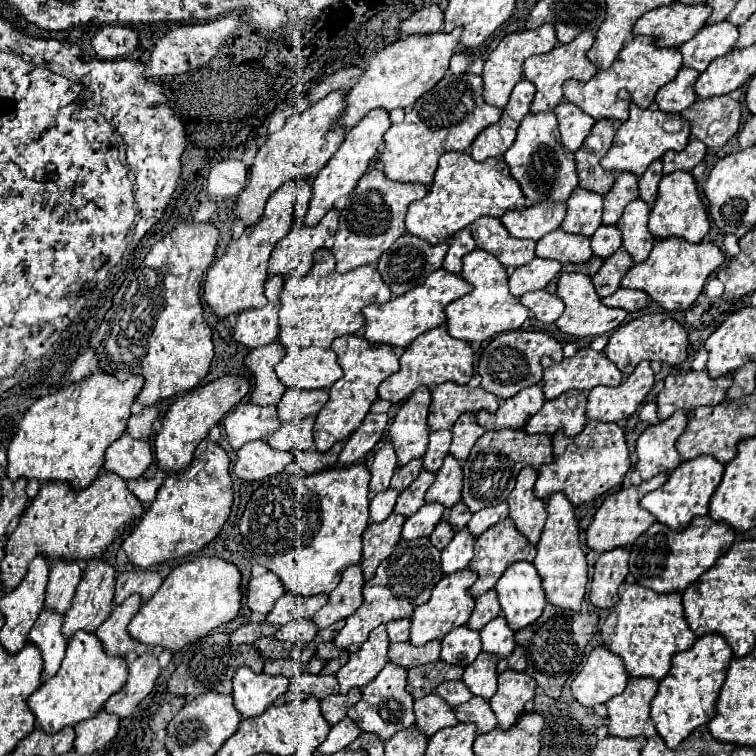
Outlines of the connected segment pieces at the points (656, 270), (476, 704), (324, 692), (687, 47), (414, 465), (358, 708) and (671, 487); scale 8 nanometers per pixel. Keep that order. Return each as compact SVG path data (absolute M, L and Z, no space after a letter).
M680 238L656 240L650 256L644 262L634 264L626 272L626 276L622 278L622 286L646 292L650 296L650 300L654 300L656 304L660 304L668 312L686 310L700 296L706 278L714 270L718 270L722 264L724 264L724 254L712 242L690 244L686 240L680 240Z
M474 696L472 700L468 700L468 704L460 704L460 708L454 708L454 714L458 718L458 722L466 722L466 724L474 724L478 728L480 734L490 732L496 728L496 716L490 710L488 700Z
M298 674L290 678L290 686L284 694L286 702L300 702L308 696L324 698L330 694L338 694L338 682L334 676L312 676L312 674Z
M730 22L704 26L700 28L700 32L696 32L694 38L690 38L678 48L682 54L682 64L686 68L704 72L714 58L728 54L734 48L736 40L738 28Z
M420 458L418 460L412 460L410 464L406 464L402 468L396 468L396 472L392 476L392 482L390 482L390 488L396 490L396 492L406 490L418 478L420 470L422 470L422 460Z
M386 664L384 670L376 676L376 680L372 680L364 690L362 690L362 698L358 704L354 704L348 710L348 718L362 730L362 732L370 732L376 734L380 740L388 740L392 738L396 732L410 728L414 724L414 712L412 712L412 704L414 698L408 692L402 692L402 686L406 690L406 670L396 666L396 664Z
M698 456L694 460L682 462L674 472L670 472L666 484L660 490L654 490L640 500L640 506L654 514L660 524L666 524L672 530L684 530L688 528L692 518L708 514L708 502L722 480L722 472L724 466L712 456Z

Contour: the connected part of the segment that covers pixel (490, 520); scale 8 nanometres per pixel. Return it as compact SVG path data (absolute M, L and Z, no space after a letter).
M498 504L498 506L490 506L486 510L476 512L470 522L466 524L466 528L472 532L474 538L478 538L482 532L486 532L490 526L494 526L496 522L508 518L508 504Z

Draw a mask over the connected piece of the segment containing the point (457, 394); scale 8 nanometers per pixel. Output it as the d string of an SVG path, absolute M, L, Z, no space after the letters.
M444 382L432 390L432 404L428 414L430 430L450 430L454 422L464 414L478 414L480 410L496 412L498 398L490 392L470 386L458 386L454 382Z

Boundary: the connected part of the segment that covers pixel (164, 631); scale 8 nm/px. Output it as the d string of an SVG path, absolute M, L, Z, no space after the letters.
M192 558L176 566L150 602L140 606L138 614L128 624L128 634L146 646L178 652L182 646L206 636L220 624L234 620L240 610L240 600L240 572L236 566L222 558Z

